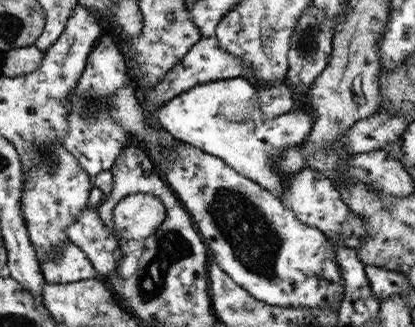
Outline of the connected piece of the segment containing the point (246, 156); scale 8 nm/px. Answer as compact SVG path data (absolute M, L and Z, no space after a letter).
M245 76L201 83L168 100L163 108L156 110L155 117L157 123L161 123L161 127L172 134L173 138L191 146L196 146L207 154L221 158L233 170L243 174L245 178L252 179L253 182L281 199L284 194L286 195L286 178L275 170L274 156L288 146L300 144L313 130L315 118L309 110L304 110L303 107L299 106L277 118L265 118L259 99L261 89L263 89L261 84L254 83L249 77Z

